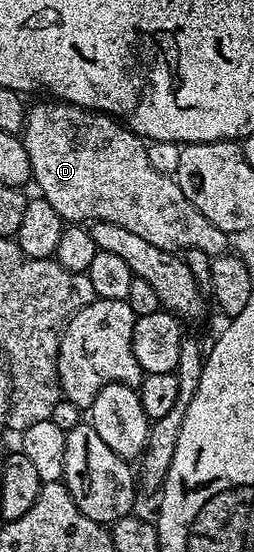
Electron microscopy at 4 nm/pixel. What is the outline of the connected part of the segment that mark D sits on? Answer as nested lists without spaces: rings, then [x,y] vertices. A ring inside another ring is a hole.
[[[46,102],[50,104],[30,104],[26,109],[26,124],[20,133],[22,144],[28,150],[30,175],[33,183],[38,183],[41,199],[46,200],[66,222],[108,222],[112,226],[124,226],[131,234],[160,246],[160,250],[181,253],[195,248],[204,250],[211,258],[227,251],[231,237],[224,230],[212,226],[180,190],[173,175],[152,167],[148,160],[147,145],[143,137],[119,122],[115,117],[92,108],[81,108],[75,104]]]

